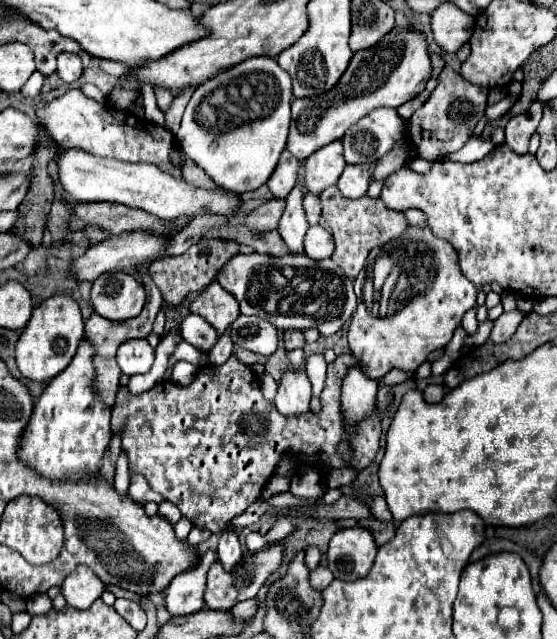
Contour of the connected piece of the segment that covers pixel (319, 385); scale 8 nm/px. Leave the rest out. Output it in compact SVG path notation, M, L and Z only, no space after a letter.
M311 354L307 358L307 376L311 380L311 386L313 386L313 396L319 398L321 396L321 390L323 390L323 382L325 382L325 360L323 360L323 354Z

